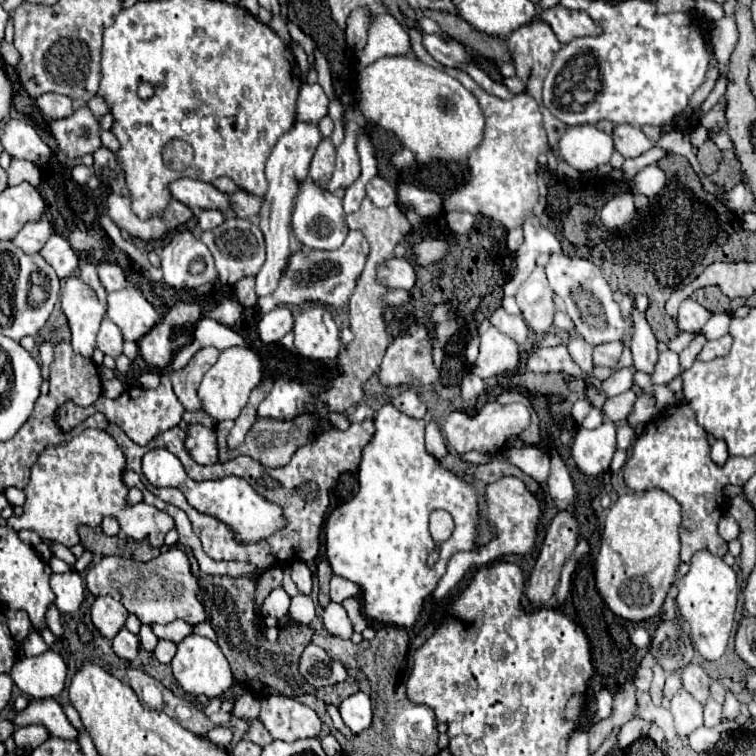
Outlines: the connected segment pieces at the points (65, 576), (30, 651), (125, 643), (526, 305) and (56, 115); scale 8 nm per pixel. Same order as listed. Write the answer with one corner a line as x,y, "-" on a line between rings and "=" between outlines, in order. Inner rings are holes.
77,571
53,573
51,589
55,593
55,607
59,613
75,613
83,601
83,581
=
31,633
25,641
23,641
23,653
29,657
29,655
41,655
47,651
47,643
41,639
39,633
=
121,629
117,633
117,637
113,639
113,651
121,659
135,659
139,653
139,647
141,647
141,643
139,643
137,635
127,629
=
543,267
533,269
527,281
519,285
515,299
535,337
537,339
545,337
553,327
555,303
553,303
553,293
549,289
=
45,93
37,99
37,105
49,119
61,119
61,117
69,117
73,113
73,101
67,95

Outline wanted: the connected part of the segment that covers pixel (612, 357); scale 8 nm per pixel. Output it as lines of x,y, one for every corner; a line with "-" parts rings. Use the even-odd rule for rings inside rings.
607,343
607,345
597,345
593,349
593,365
595,367
607,367
615,369
621,357
623,345
621,343

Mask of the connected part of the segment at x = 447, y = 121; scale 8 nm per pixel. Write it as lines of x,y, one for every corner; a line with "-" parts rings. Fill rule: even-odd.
413,55
383,57
361,69
357,81
357,103
361,113
369,121
373,121
383,129
393,131
399,137
399,141
417,155
419,163
429,163
433,157
447,161
461,161
467,157
469,151
473,151
481,143
483,113
477,105
477,99
457,79
453,79
445,71
421,63

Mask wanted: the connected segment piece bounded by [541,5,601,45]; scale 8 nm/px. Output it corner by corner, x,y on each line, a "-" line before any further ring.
557,5
557,7
545,9
541,13
541,19
551,25
557,39
563,45
571,43
577,37
601,35
601,27
597,27
597,23
593,23
593,19
589,19
589,15
585,15
585,11
569,11
569,9

